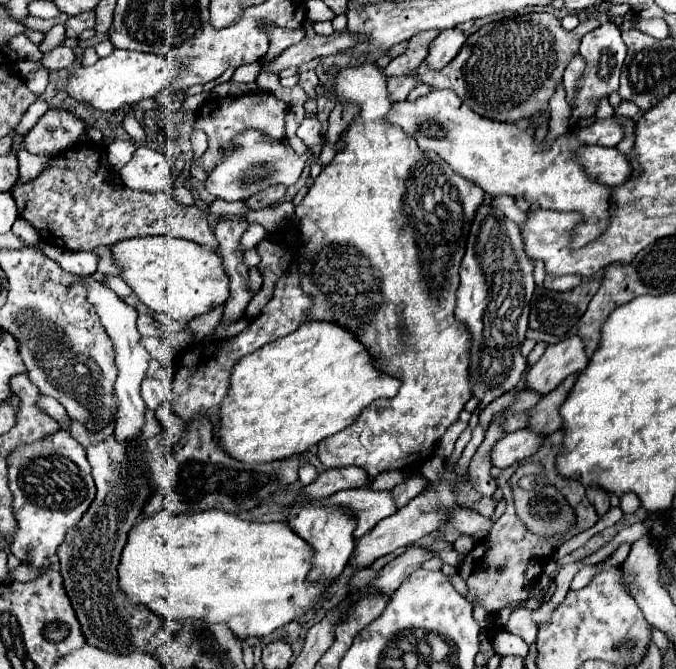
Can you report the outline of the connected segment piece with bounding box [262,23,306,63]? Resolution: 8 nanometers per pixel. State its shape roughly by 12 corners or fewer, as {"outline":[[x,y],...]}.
{"outline":[[278,25],[264,27],[270,49],[262,59],[276,59],[288,47],[300,43],[304,31],[286,31]]}

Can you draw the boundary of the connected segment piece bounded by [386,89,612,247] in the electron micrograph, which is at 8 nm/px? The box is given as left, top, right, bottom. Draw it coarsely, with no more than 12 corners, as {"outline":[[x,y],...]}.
{"outline":[[450,91],[386,121],[492,197],[580,211],[574,247],[608,227],[612,187],[562,135],[474,113]]}

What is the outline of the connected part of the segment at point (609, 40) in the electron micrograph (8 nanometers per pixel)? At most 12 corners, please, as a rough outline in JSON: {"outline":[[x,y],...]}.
{"outline":[[612,21],[586,33],[570,127],[596,121],[618,91],[626,45]]}

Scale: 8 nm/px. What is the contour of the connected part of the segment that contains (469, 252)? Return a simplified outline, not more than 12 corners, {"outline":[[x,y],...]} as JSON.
{"outline":[[480,205],[456,319],[480,409],[526,369],[534,265],[520,227]]}

